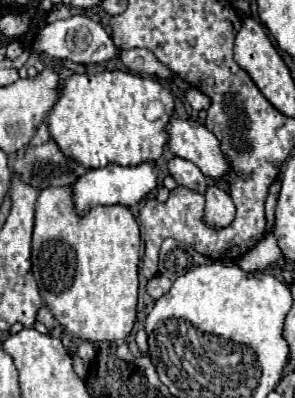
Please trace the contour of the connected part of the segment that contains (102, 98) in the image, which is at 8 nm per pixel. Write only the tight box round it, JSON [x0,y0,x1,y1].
[48,70,174,168]

